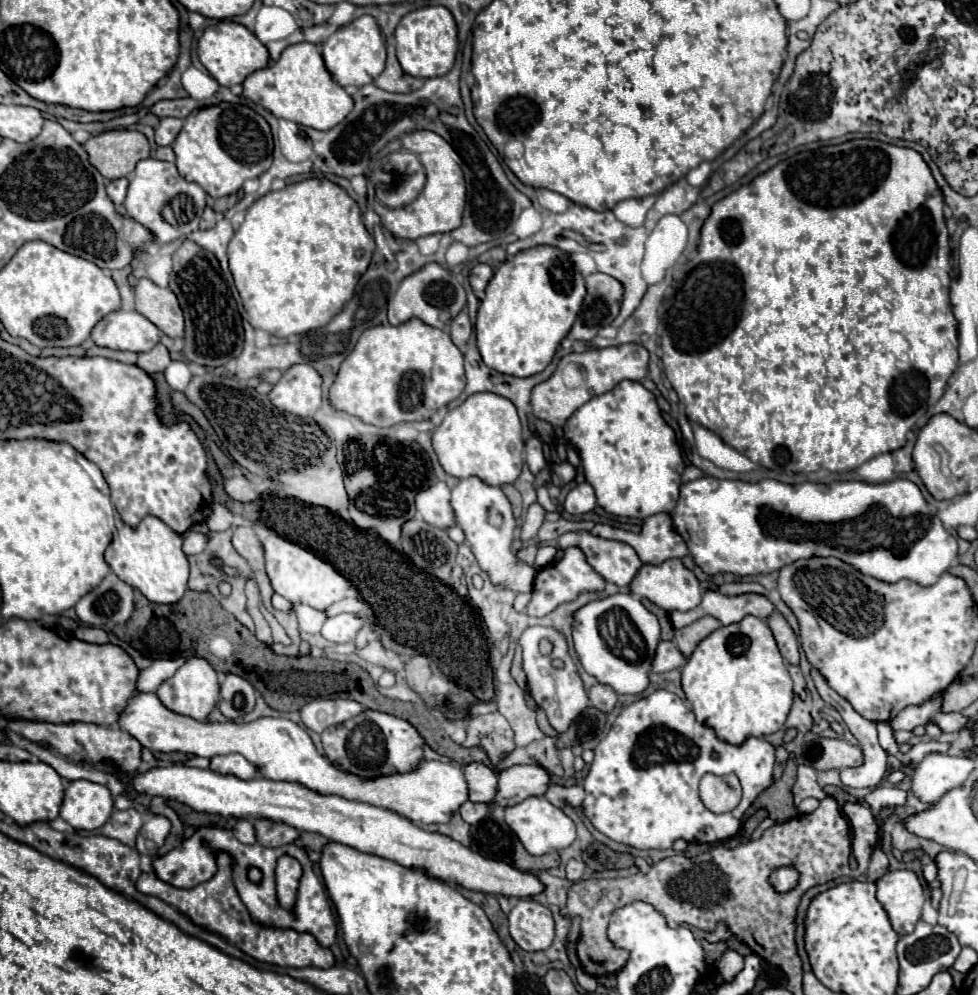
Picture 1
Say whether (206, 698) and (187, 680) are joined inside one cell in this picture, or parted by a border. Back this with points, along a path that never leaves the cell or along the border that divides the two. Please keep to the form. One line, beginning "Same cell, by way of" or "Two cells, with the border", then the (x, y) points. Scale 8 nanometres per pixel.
Same cell, by way of (197, 692)

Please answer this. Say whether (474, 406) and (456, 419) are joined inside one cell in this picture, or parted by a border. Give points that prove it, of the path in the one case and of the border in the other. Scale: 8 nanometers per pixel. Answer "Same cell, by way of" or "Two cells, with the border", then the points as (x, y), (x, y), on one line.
Same cell, by way of (470, 420)

